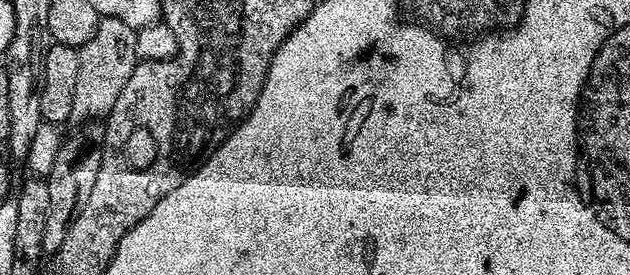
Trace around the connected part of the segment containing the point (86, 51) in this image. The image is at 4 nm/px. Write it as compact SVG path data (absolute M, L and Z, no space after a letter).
M126 29L122 36L112 36L99 30L78 49L78 78L74 87L74 101L71 102L70 123L81 126L106 117L118 100L119 94L134 73L139 61L135 50L136 31Z

